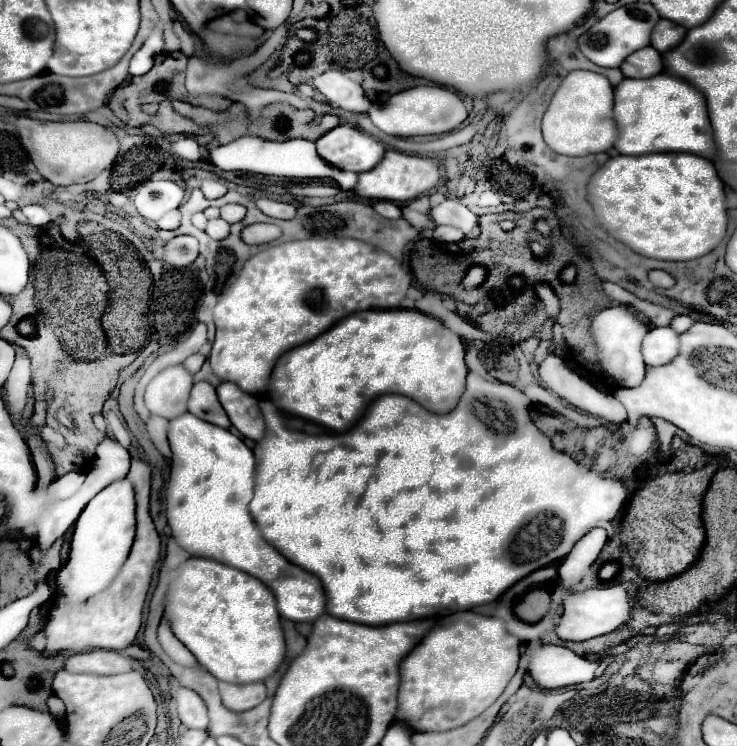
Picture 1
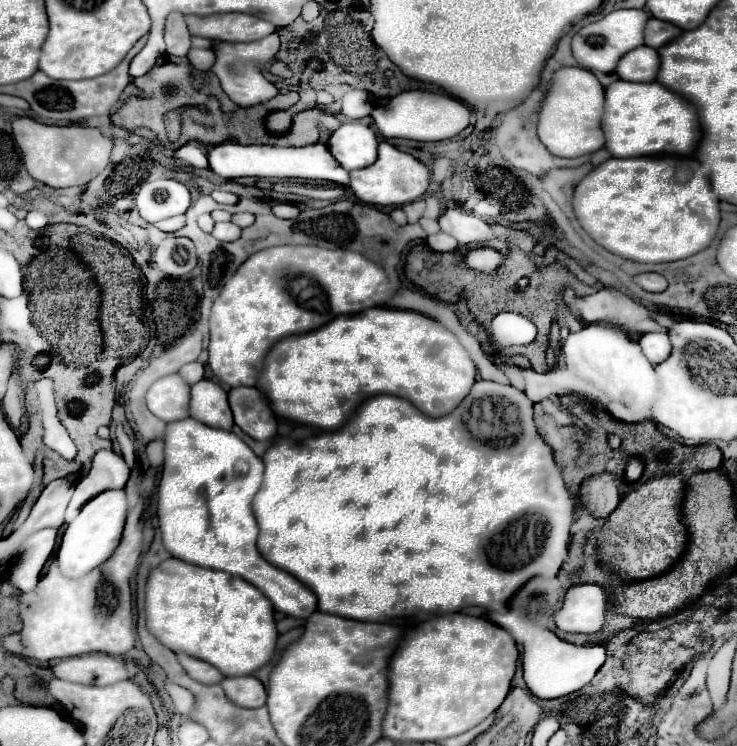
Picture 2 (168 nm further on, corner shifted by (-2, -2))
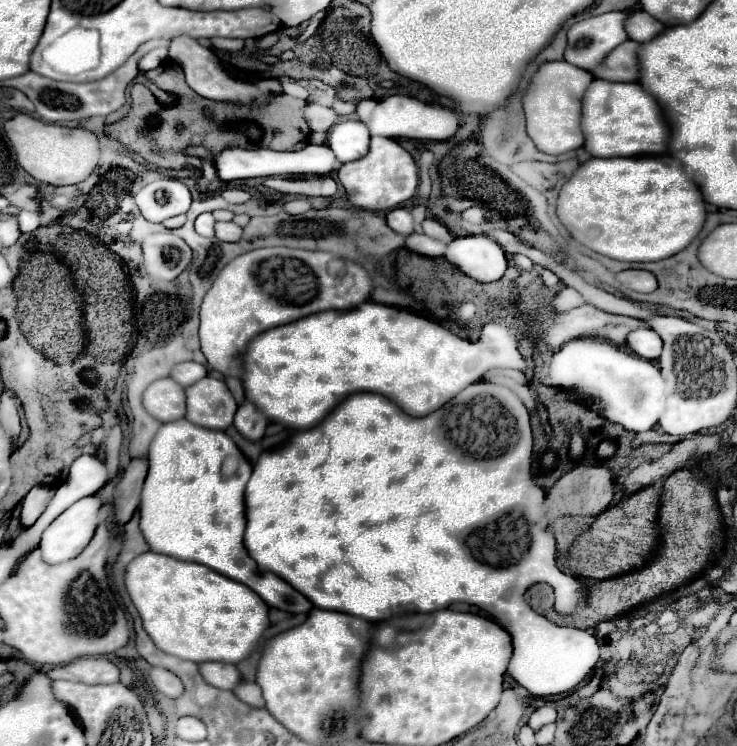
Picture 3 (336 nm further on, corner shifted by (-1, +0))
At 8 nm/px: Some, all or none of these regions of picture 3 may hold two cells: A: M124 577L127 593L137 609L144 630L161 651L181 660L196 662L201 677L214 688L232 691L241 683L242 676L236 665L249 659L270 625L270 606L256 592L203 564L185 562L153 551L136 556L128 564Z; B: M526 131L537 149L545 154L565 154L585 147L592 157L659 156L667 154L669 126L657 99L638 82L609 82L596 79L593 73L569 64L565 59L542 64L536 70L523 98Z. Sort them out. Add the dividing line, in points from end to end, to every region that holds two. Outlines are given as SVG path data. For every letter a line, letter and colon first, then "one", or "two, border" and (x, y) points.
A: two, border (198, 665), (202, 661), (220, 661), (235, 665)
B: two, border (596, 79), (588, 86), (581, 101), (580, 129), (584, 137), (584, 146)

